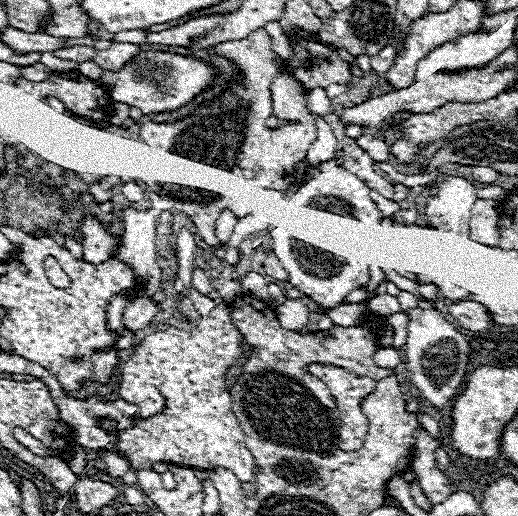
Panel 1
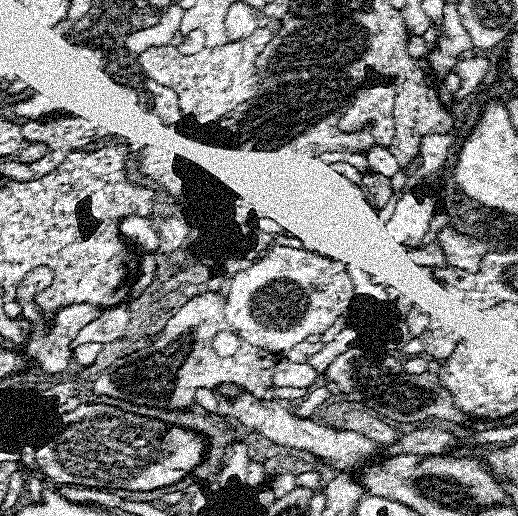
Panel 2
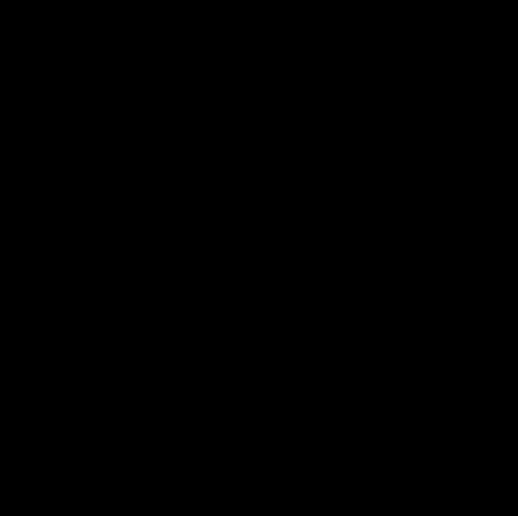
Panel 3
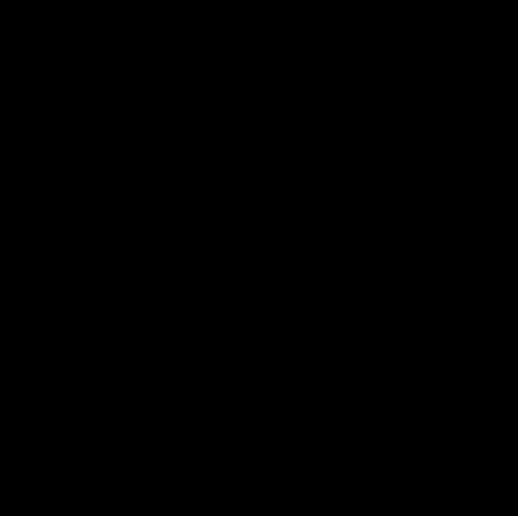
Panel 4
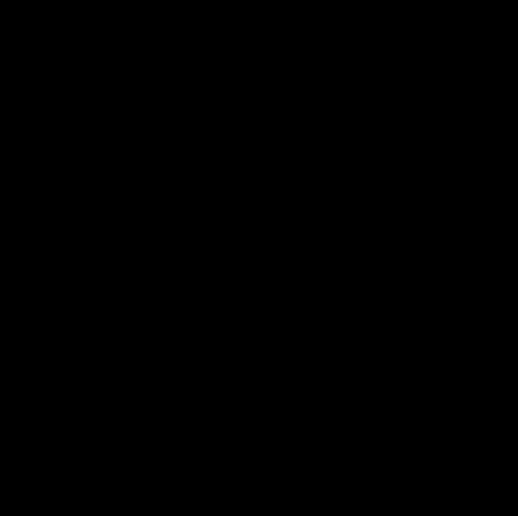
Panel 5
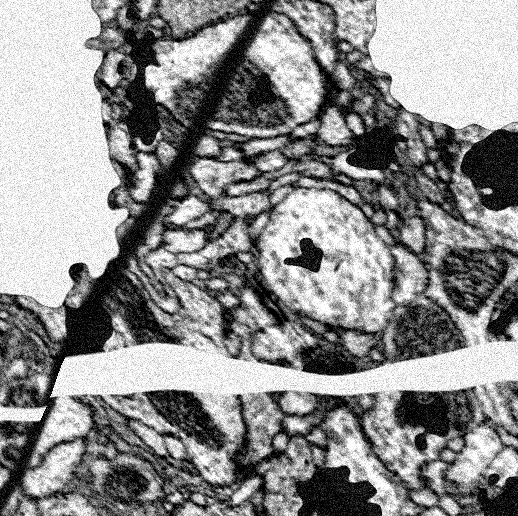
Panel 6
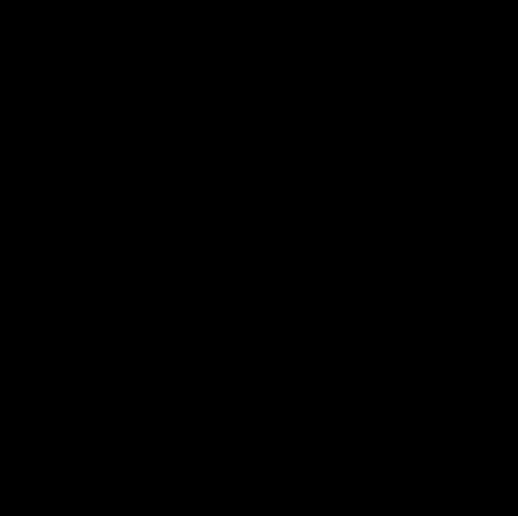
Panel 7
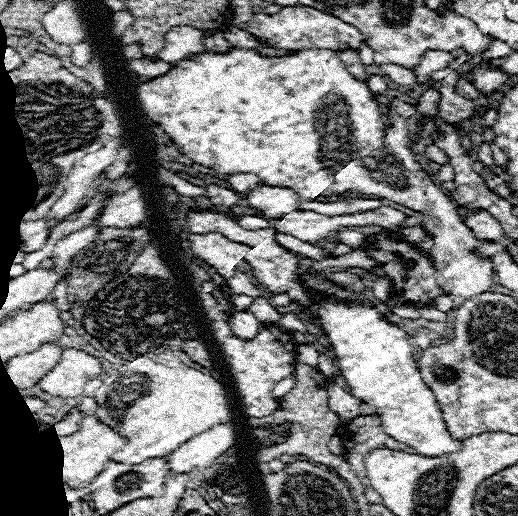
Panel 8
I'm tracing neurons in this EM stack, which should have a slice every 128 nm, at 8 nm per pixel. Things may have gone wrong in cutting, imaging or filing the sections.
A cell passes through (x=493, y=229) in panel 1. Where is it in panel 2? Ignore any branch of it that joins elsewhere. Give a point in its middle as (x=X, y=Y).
(x=418, y=321)

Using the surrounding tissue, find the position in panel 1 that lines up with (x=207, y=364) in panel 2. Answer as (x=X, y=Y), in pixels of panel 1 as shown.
(x=256, y=176)

